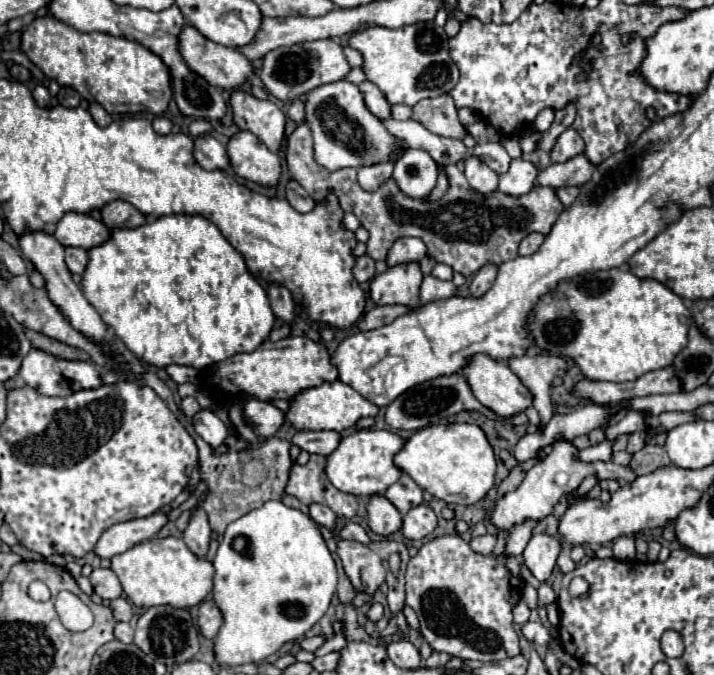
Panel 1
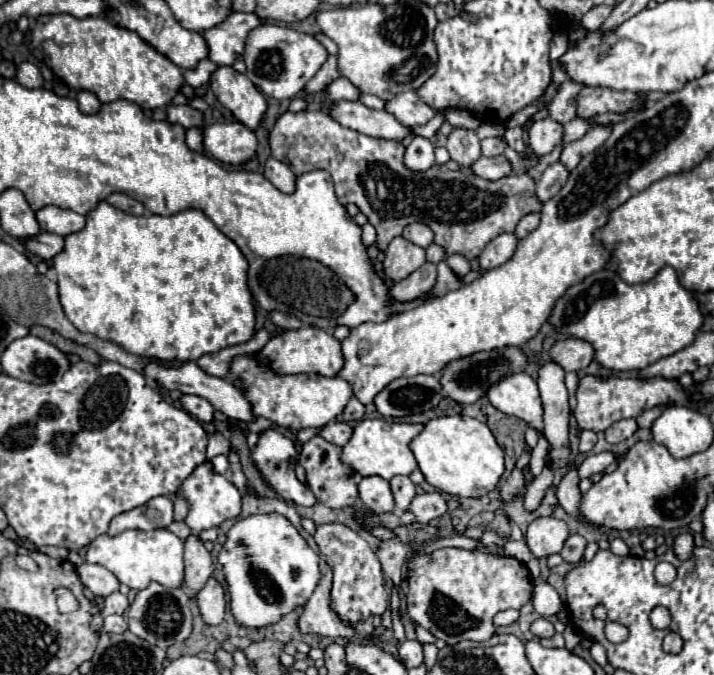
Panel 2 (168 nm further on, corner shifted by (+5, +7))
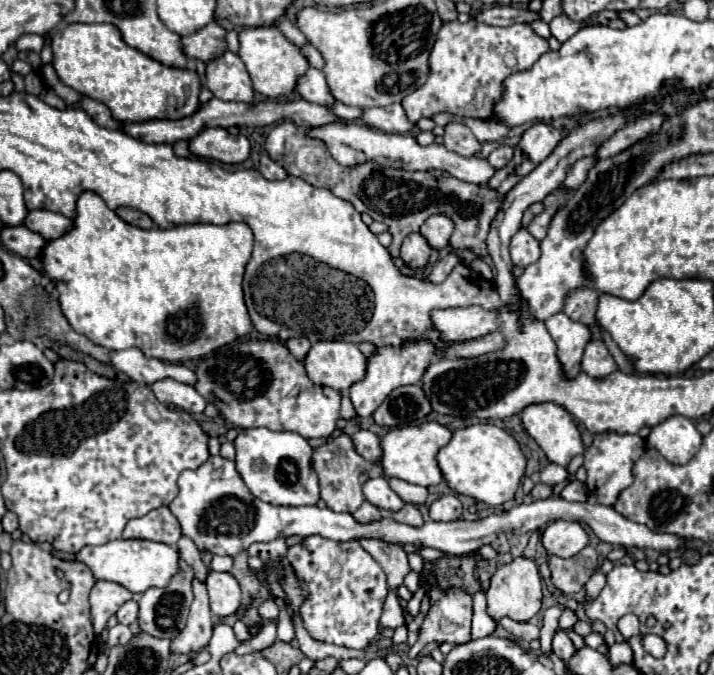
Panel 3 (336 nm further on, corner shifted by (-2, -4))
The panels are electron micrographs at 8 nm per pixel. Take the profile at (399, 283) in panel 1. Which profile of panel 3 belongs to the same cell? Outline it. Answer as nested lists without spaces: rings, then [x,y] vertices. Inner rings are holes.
[[[416,232],[416,234],[410,234],[404,242],[402,242],[402,248],[400,248],[400,258],[402,262],[416,270],[416,268],[424,268],[430,260],[430,246],[428,242]]]

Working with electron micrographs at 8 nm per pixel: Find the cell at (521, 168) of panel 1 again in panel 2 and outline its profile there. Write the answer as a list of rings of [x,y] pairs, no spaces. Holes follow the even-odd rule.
[[[499,155],[499,157],[479,157],[469,169],[475,175],[489,179],[489,181],[497,181],[497,179],[501,179],[501,177],[505,177],[513,171],[509,161],[503,155]]]

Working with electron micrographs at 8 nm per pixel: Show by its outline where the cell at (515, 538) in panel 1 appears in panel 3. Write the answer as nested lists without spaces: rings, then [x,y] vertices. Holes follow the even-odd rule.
[[[530,404],[520,412],[526,432],[538,442],[550,462],[570,464],[576,454],[584,452],[582,438],[572,416],[558,404]]]

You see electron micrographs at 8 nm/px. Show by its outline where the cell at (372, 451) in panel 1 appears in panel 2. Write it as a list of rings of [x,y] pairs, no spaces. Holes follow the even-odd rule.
[[[367,419],[359,421],[355,425],[353,437],[343,447],[341,461],[351,465],[359,475],[381,475],[385,479],[391,479],[395,475],[411,475],[417,469],[417,459],[413,457],[409,443],[423,431],[423,425],[419,423],[397,423],[387,419]]]

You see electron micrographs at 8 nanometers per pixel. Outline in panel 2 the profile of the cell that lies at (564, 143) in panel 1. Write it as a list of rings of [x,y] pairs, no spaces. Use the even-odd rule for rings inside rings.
[[[551,119],[535,121],[529,129],[529,145],[537,155],[551,153],[561,143],[561,137],[563,137],[563,125]]]

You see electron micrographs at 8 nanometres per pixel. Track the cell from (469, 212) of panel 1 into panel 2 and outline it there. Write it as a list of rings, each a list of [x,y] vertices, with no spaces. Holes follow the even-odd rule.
[[[287,111],[279,115],[269,131],[269,147],[271,155],[285,161],[295,175],[307,173],[309,169],[329,171],[337,199],[343,205],[353,201],[377,229],[379,249],[387,249],[389,241],[401,235],[405,225],[425,221],[435,233],[435,243],[441,245],[447,255],[459,253],[467,259],[475,259],[491,239],[515,231],[523,215],[541,211],[535,181],[527,173],[487,181],[455,161],[433,165],[427,171],[411,171],[403,163],[405,147],[401,141],[377,139],[345,129],[323,111]]]

